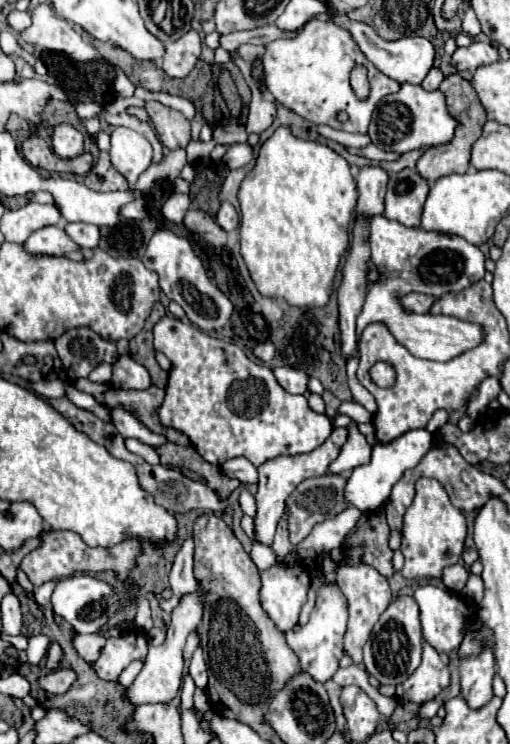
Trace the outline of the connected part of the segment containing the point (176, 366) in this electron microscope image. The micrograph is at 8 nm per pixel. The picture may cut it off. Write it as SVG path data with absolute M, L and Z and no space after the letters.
M164 316L154 326L154 348L164 352L172 362L166 398L160 406L160 420L164 426L172 426L184 432L190 438L192 446L198 450L198 454L210 464L224 464L230 458L246 456L248 460L252 460L254 466L260 466L262 462L276 456L312 452L332 432L332 420L328 416L310 410L304 396L288 394L278 384L276 376L268 366L252 362L236 344L212 338L192 324L180 322L174 316Z

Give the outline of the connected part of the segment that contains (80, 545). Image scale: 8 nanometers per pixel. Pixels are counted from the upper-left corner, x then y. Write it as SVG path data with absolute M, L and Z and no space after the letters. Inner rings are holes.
M44 530L40 534L42 544L32 550L30 554L24 556L24 560L20 562L20 568L26 572L26 576L30 578L30 582L38 588L40 584L44 584L46 580L52 578L66 578L74 572L102 572L102 570L114 570L122 580L126 578L128 570L134 566L134 558L140 552L142 544L138 540L126 540L120 542L112 548L90 548L82 542L82 538L76 532L70 530Z

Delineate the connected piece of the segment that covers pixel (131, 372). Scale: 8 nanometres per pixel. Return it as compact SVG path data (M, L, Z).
M120 356L114 364L114 374L110 384L120 390L146 390L150 388L152 380L142 364L134 362L130 356Z

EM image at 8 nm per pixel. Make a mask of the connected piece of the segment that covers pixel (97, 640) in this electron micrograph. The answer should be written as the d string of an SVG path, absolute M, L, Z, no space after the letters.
M76 634L76 638L74 638L76 652L88 664L94 664L98 660L104 644L106 644L106 640L98 634Z

